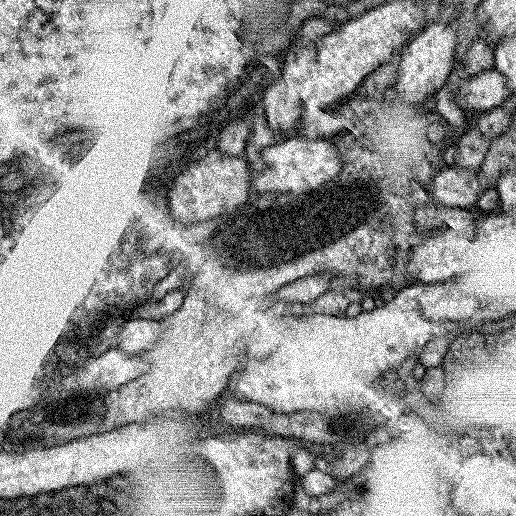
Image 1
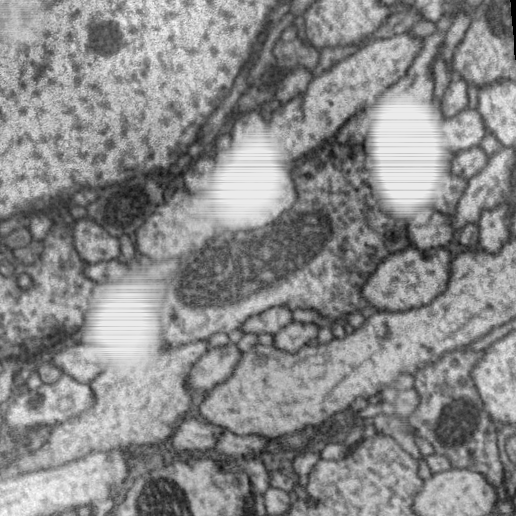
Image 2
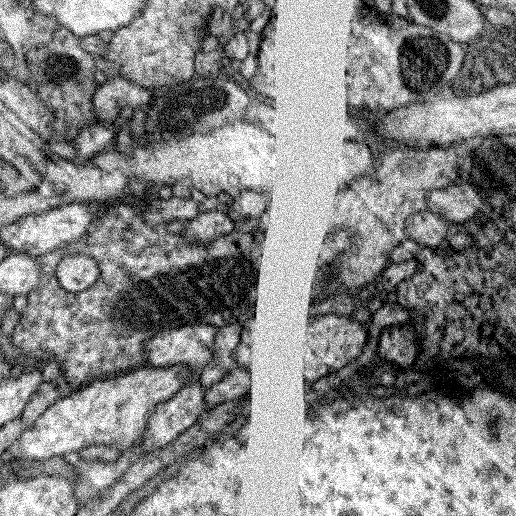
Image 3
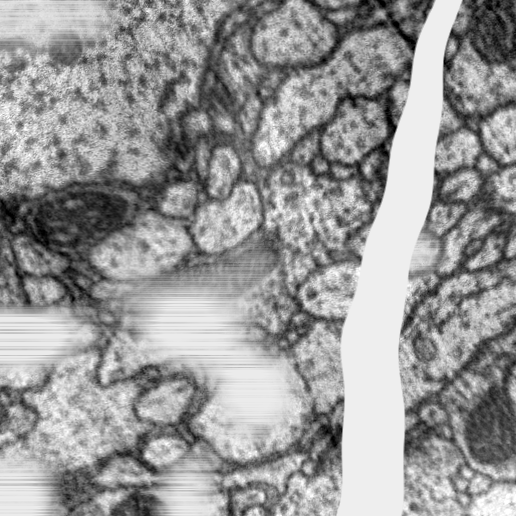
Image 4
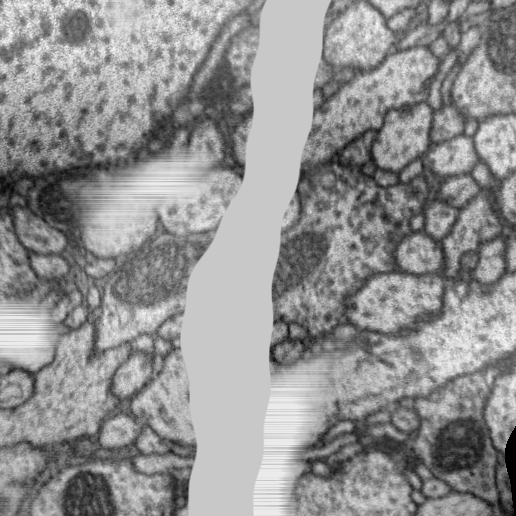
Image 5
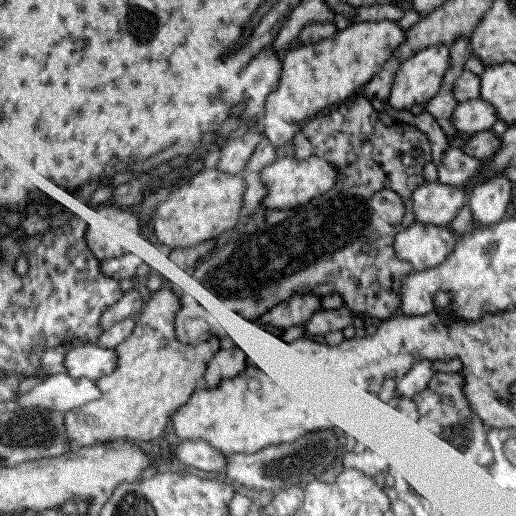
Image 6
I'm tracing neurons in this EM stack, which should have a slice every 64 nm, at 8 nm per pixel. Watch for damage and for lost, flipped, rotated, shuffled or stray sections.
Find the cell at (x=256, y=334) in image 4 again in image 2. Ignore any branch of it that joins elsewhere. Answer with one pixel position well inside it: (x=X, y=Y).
(x=301, y=315)

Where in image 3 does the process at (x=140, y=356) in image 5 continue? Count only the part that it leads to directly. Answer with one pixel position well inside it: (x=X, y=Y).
(x=249, y=203)

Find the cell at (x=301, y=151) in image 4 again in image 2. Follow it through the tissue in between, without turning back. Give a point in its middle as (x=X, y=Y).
(x=358, y=128)

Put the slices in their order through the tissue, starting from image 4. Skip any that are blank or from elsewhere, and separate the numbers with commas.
4, 5, 2, 1, 6, 3

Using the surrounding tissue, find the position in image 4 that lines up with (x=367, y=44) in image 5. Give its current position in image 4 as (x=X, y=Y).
(x=308, y=34)

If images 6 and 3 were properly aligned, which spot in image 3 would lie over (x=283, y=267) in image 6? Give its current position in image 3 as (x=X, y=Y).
(x=216, y=268)

